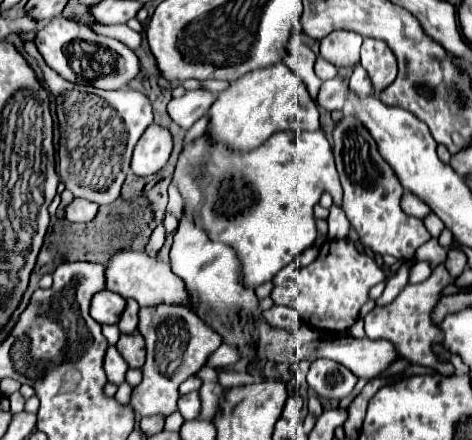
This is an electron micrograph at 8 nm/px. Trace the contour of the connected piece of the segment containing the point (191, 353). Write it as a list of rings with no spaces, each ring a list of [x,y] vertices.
[[[145,307],[145,311],[139,311],[139,331],[147,343],[147,361],[143,365],[143,381],[133,389],[131,407],[141,417],[169,417],[177,411],[179,385],[207,365],[209,355],[217,351],[223,337],[185,307]]]

